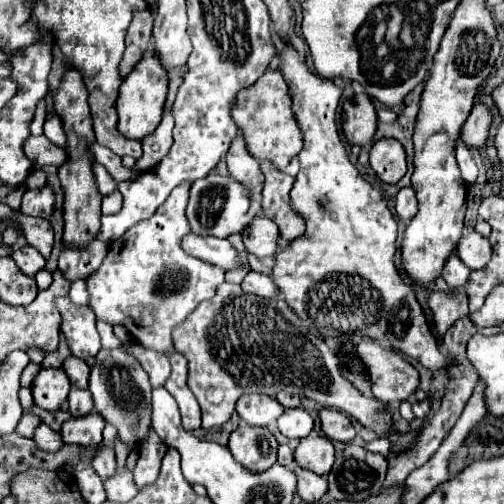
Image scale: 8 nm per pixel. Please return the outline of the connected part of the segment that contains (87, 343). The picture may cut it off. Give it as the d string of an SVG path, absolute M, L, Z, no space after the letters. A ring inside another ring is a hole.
M56 297L54 301L58 313L62 315L62 333L74 357L88 359L96 357L100 351L100 335L96 331L96 317L86 305L74 305L70 297Z

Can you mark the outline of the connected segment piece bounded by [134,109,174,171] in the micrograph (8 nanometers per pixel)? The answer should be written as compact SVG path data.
M166 109L160 127L152 135L142 139L142 143L146 143L146 153L136 161L136 165L134 165L136 171L148 171L156 163L160 163L162 157L168 155L168 151L172 147L172 129L174 129L174 117L172 117L170 109Z

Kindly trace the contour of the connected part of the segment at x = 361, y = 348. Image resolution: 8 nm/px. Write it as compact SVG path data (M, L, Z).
M364 339L358 345L358 355L368 371L372 393L388 405L404 401L418 389L418 371L394 349Z

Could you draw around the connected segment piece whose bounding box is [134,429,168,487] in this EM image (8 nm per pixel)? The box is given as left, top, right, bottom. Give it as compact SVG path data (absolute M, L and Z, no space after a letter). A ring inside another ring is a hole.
M150 429L146 443L140 445L140 459L136 463L134 469L134 481L138 487L144 487L148 483L152 483L158 477L160 471L160 461L166 453L166 445L156 437L156 433Z

